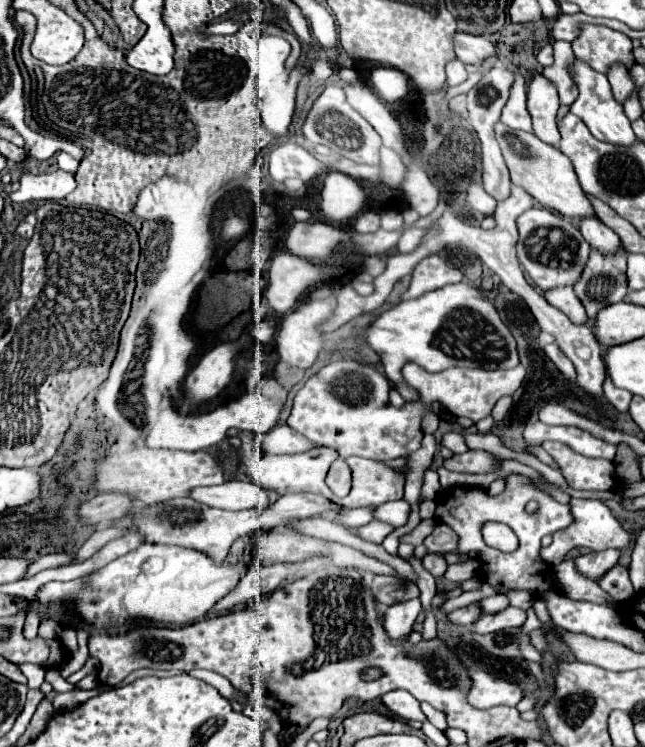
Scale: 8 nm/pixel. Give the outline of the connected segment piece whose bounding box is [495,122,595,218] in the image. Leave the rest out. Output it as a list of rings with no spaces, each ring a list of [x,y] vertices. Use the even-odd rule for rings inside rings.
[[[503,122],[495,124],[495,138],[501,146],[505,164],[511,172],[511,182],[515,186],[525,188],[541,206],[555,210],[567,218],[585,218],[585,216],[595,216],[591,202],[587,200],[585,192],[579,186],[579,180],[575,176],[571,160],[557,148],[543,144],[537,136],[521,132],[521,130],[511,130]]]

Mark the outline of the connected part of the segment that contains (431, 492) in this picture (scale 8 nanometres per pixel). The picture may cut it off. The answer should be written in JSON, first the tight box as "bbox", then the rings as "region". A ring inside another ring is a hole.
{"bbox":[421,470,441,500],"region":[[[427,470],[425,472],[425,484],[423,484],[423,492],[421,492],[421,500],[435,500],[437,492],[441,490],[439,486],[439,476],[435,470]]]}

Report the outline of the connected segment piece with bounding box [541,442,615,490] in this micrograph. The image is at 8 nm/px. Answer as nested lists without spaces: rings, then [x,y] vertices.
[[[561,442],[541,444],[559,464],[561,474],[575,490],[607,490],[607,474],[615,476],[615,466],[609,460],[585,458]]]

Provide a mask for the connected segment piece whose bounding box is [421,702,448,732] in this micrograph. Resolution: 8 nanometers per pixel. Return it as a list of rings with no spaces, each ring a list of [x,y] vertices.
[[[421,703],[421,709],[425,716],[427,716],[427,719],[439,730],[445,731],[448,728],[448,724],[446,721],[445,714],[443,712],[436,710],[428,703]]]

